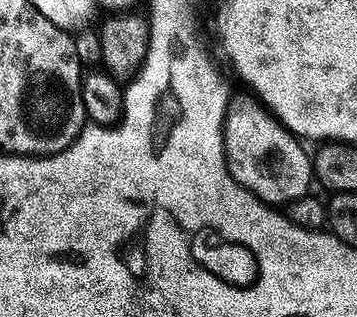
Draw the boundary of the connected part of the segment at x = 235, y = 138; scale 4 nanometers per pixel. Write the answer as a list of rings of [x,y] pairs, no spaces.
[[[252,95],[253,97],[235,97],[232,96],[227,103],[227,114],[223,116],[223,150],[227,156],[227,166],[229,171],[233,175],[233,179],[241,187],[245,187],[250,191],[254,197],[258,197],[260,202],[266,203],[272,207],[283,207],[292,201],[296,201],[299,197],[308,196],[311,183],[313,184],[313,170],[312,170],[312,158],[307,155],[306,151],[302,149],[300,138],[296,137],[290,129],[286,129],[285,126],[281,124],[279,118],[275,116],[274,113],[263,103],[258,96]]]

